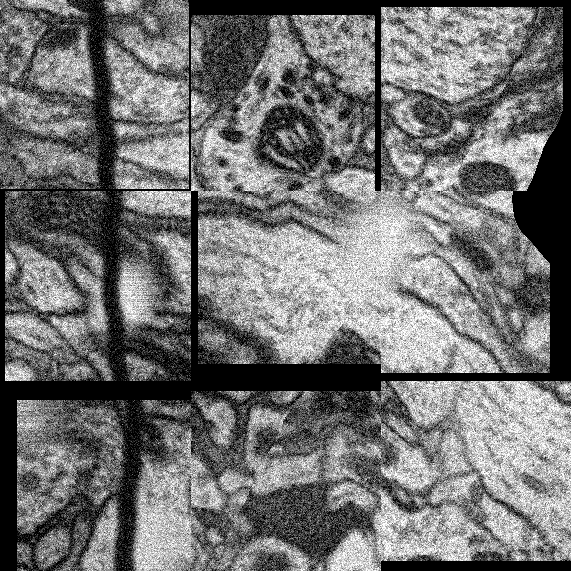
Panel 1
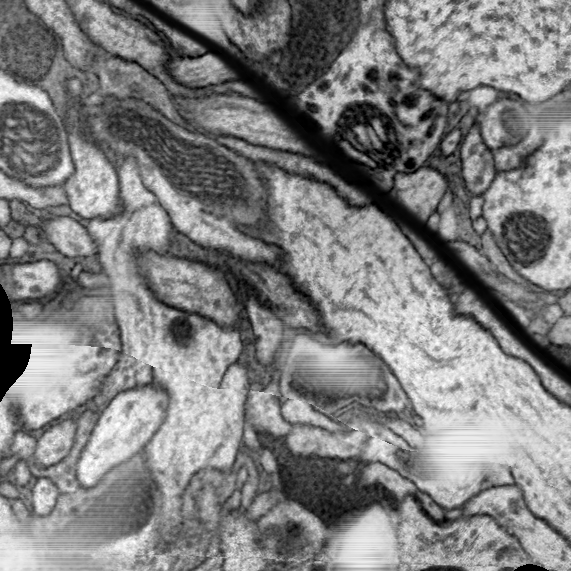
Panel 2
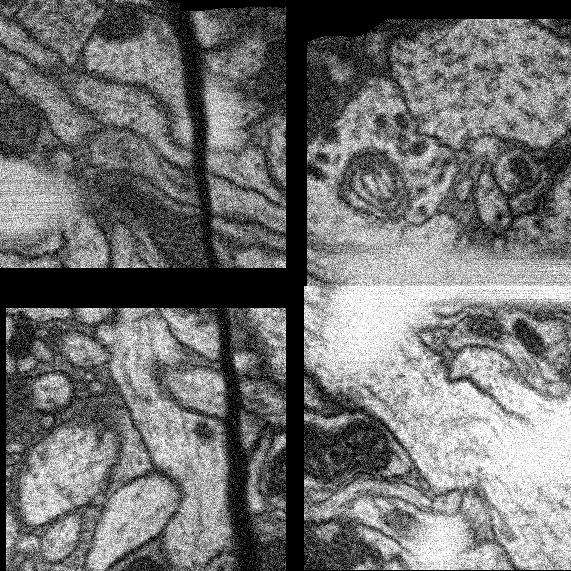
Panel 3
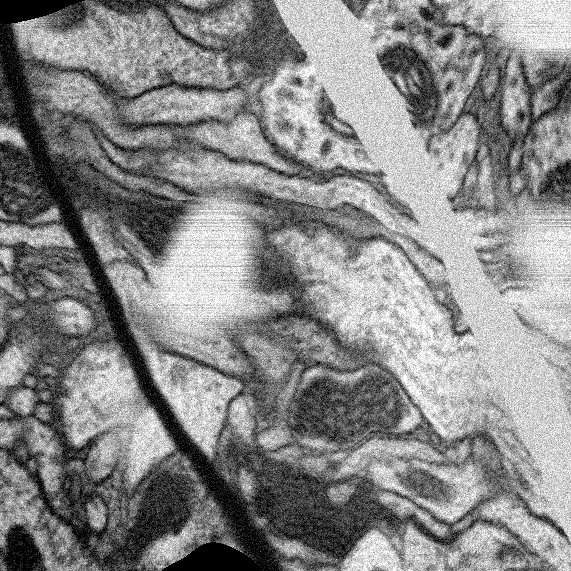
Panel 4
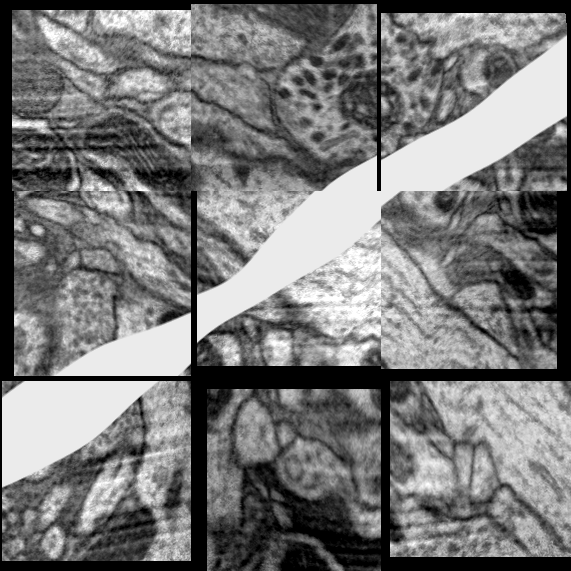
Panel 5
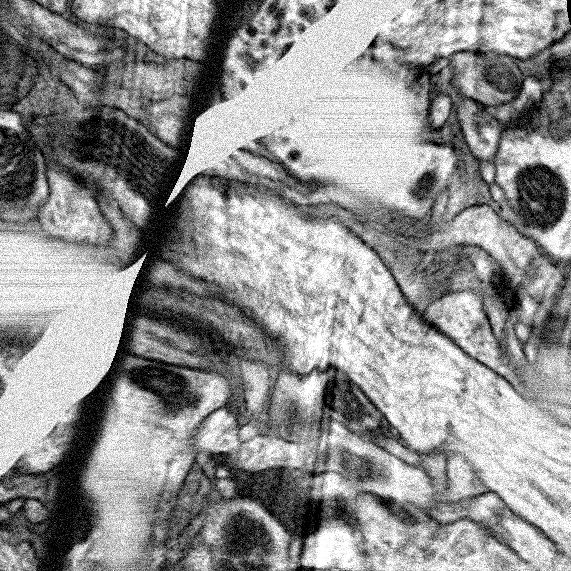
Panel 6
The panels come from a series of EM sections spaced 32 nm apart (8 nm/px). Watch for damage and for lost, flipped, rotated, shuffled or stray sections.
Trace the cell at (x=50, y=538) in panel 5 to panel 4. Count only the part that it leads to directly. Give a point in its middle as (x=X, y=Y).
(x=96, y=509)

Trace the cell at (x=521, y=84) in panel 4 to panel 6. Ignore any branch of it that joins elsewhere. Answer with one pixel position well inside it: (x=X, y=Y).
(x=482, y=130)

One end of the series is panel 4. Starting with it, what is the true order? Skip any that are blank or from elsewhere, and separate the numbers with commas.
4, 3, 2, 1, 6, 5

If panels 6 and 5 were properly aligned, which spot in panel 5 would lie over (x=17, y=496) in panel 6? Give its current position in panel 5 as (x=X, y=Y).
(x=18, y=505)

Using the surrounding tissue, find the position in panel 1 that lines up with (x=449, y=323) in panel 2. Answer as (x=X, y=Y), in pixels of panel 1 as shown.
(x=392, y=301)

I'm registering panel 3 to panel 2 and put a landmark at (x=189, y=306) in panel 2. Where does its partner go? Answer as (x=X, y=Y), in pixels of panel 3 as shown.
(x=207, y=410)

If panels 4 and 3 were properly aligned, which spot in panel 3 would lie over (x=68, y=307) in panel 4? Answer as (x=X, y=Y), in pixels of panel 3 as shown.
(x=53, y=382)

